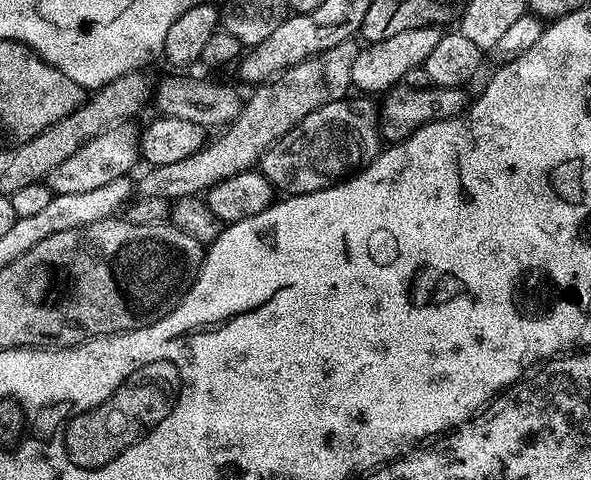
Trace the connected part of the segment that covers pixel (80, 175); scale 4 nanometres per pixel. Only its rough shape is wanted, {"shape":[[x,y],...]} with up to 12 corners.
{"shape":[[117,124],[83,142],[46,179],[53,194],[131,175],[140,134]]}

